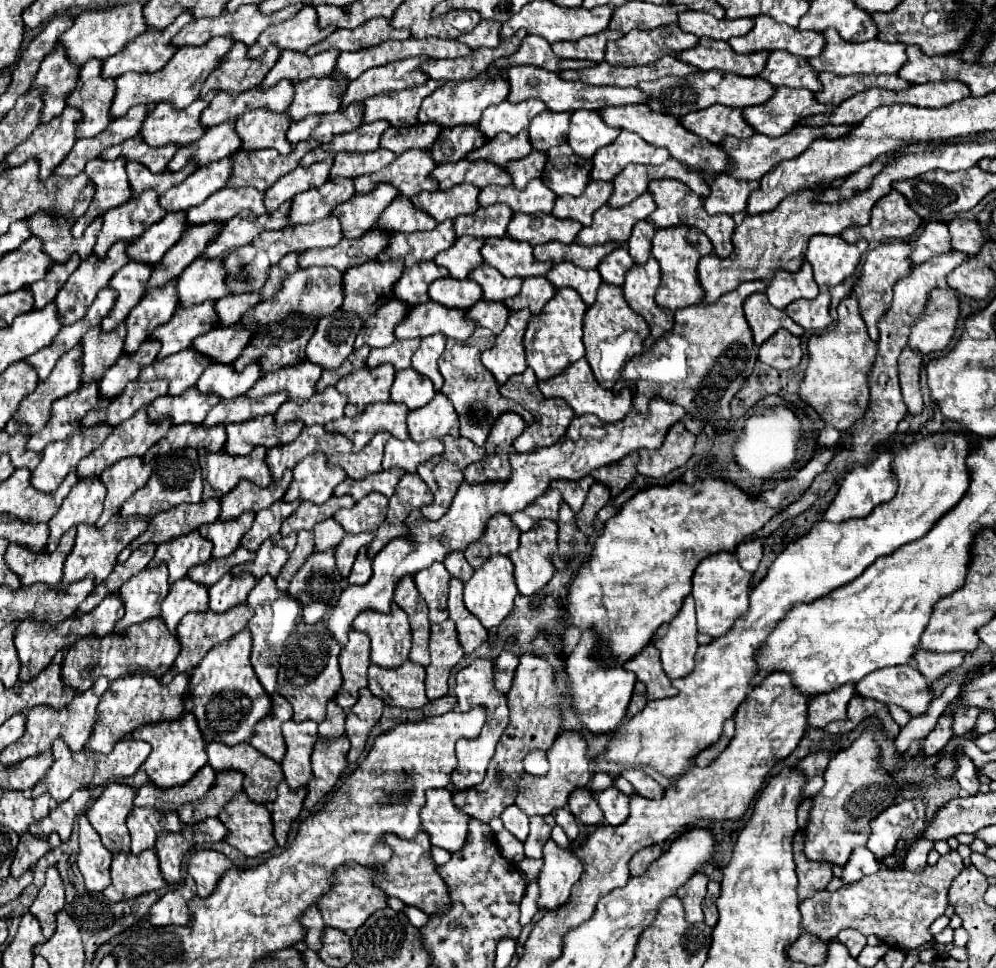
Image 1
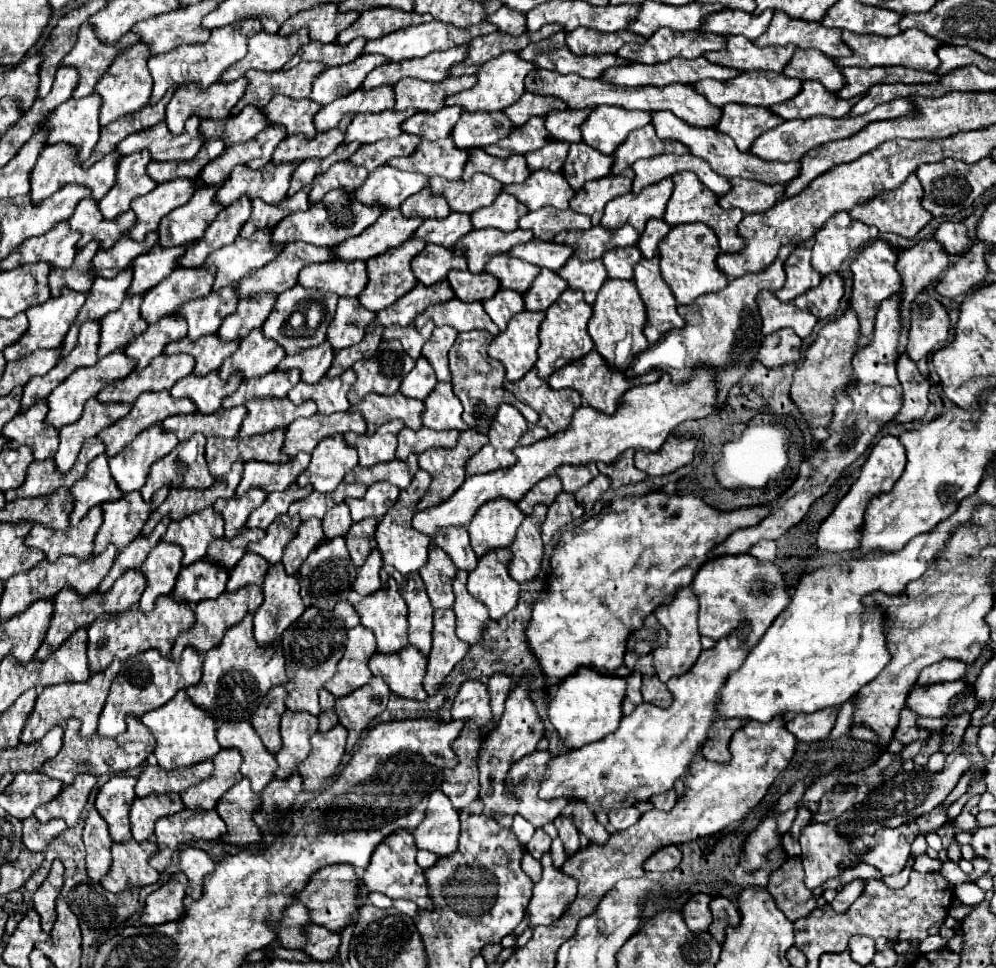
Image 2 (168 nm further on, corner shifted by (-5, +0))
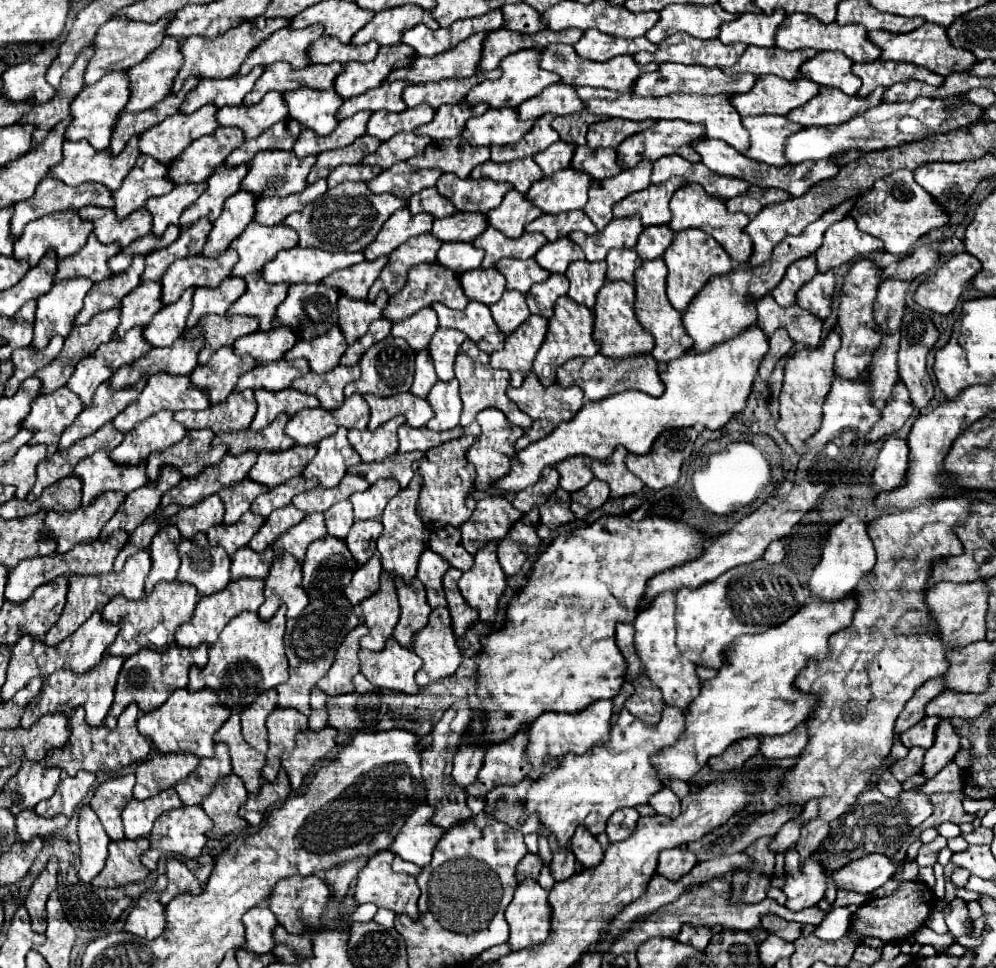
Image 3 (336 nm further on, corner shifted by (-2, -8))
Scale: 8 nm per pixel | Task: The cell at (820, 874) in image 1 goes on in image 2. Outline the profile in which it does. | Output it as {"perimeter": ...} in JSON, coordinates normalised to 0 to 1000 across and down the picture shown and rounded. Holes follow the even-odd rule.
{"perimeter":[[[791,885],[783,900],[773,902],[773,923],[777,923],[781,937],[799,951],[801,947],[813,945],[819,937],[815,920],[807,914],[807,898],[803,885]]]}

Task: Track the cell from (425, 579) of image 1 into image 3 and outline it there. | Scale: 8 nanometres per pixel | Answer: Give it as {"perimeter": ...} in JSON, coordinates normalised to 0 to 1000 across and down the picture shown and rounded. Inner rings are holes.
{"perimeter":[[[429,567],[423,577],[421,577],[421,586],[419,586],[419,598],[423,598],[423,602],[429,608],[429,621],[431,625],[437,627],[449,627],[449,619],[445,613],[445,592],[451,588],[451,582],[437,569]]]}

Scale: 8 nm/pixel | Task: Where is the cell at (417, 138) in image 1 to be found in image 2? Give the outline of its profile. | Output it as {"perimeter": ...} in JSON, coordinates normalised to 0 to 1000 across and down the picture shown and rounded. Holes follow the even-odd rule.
{"perimeter":[[[442,113],[440,117],[418,117],[404,127],[404,135],[422,144],[440,146],[452,142],[460,123],[460,113]]]}

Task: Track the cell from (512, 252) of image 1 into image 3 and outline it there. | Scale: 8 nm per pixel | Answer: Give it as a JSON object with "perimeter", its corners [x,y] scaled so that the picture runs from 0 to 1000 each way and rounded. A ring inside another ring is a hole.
{"perimeter":[[[561,245],[555,251],[547,251],[541,257],[541,261],[537,263],[537,268],[551,282],[567,282],[571,272],[575,272],[579,268],[587,268],[587,261],[571,245]]]}

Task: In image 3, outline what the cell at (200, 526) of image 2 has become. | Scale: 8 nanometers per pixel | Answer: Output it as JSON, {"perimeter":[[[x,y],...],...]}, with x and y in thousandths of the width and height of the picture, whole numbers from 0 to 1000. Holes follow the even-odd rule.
{"perimeter":[[[214,509],[194,524],[188,524],[188,526],[182,524],[180,530],[168,534],[164,538],[164,542],[176,542],[184,555],[192,557],[200,549],[208,549],[210,544],[222,542],[224,530],[226,530],[226,522],[222,518],[222,513],[218,509]]]}

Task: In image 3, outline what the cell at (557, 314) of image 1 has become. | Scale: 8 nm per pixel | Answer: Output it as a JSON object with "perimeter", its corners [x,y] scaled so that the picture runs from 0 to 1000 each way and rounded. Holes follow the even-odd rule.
{"perimeter":[[[569,305],[557,313],[557,325],[551,330],[549,350],[545,352],[541,365],[535,373],[535,383],[547,400],[557,396],[557,383],[563,375],[567,375],[575,369],[593,369],[593,367],[601,365],[601,354],[595,350],[595,330],[597,330],[597,323],[593,319],[573,311],[573,307],[569,307]]]}

